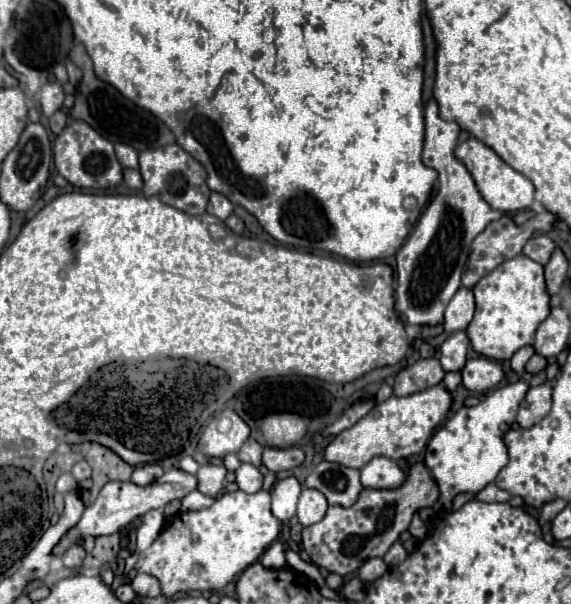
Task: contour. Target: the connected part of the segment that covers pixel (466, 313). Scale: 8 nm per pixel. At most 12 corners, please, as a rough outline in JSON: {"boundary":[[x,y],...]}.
{"boundary":[[461,286],[445,310],[447,332],[473,320],[475,296]]}

